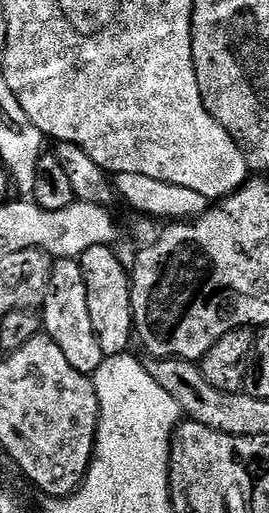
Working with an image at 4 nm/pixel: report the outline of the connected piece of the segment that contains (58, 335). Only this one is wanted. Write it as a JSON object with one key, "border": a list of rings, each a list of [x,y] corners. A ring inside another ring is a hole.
{"border":[[[57,259],[52,266],[52,277],[48,283],[48,293],[42,305],[42,328],[49,338],[62,350],[62,355],[83,376],[91,377],[102,366],[104,355],[98,346],[98,334],[94,334],[94,322],[90,322],[90,306],[86,302],[84,275],[79,259]]]}

